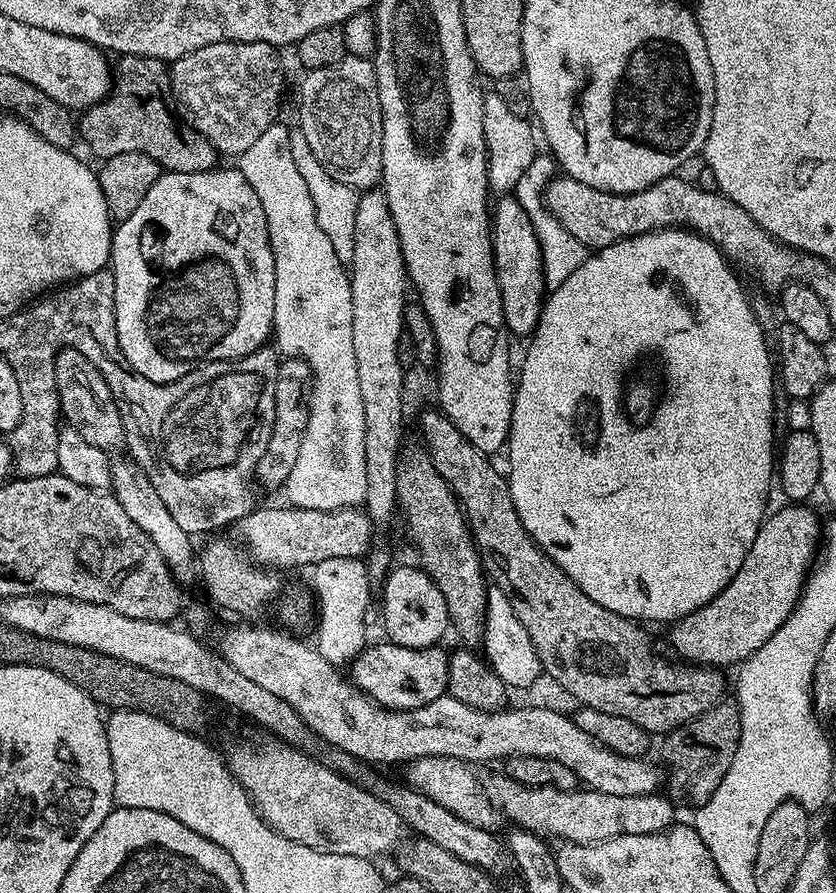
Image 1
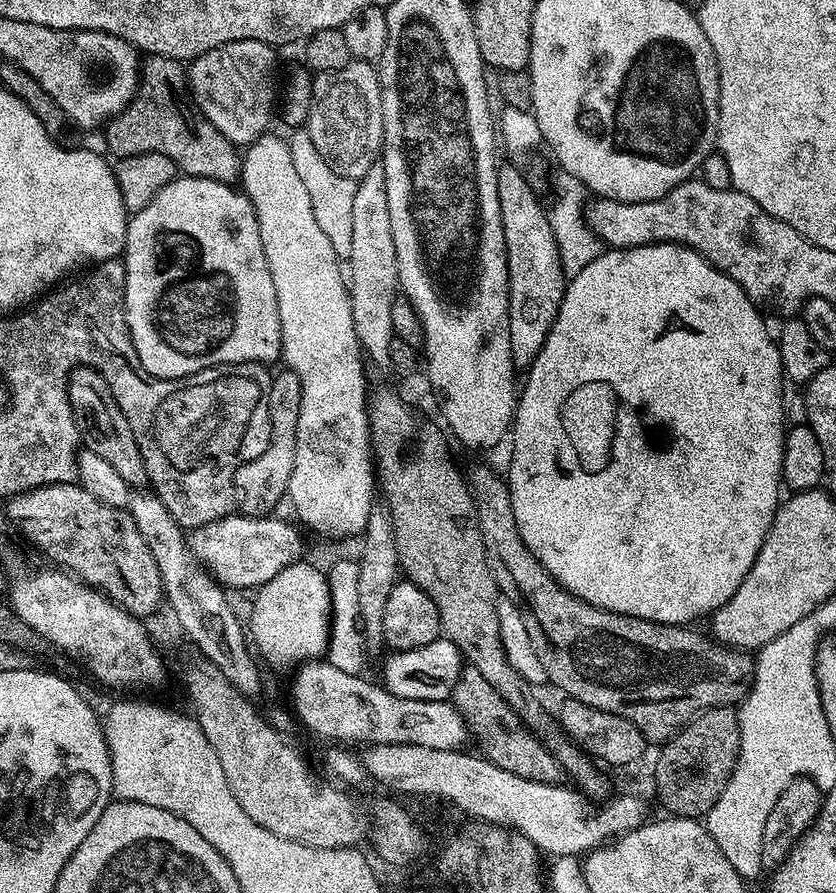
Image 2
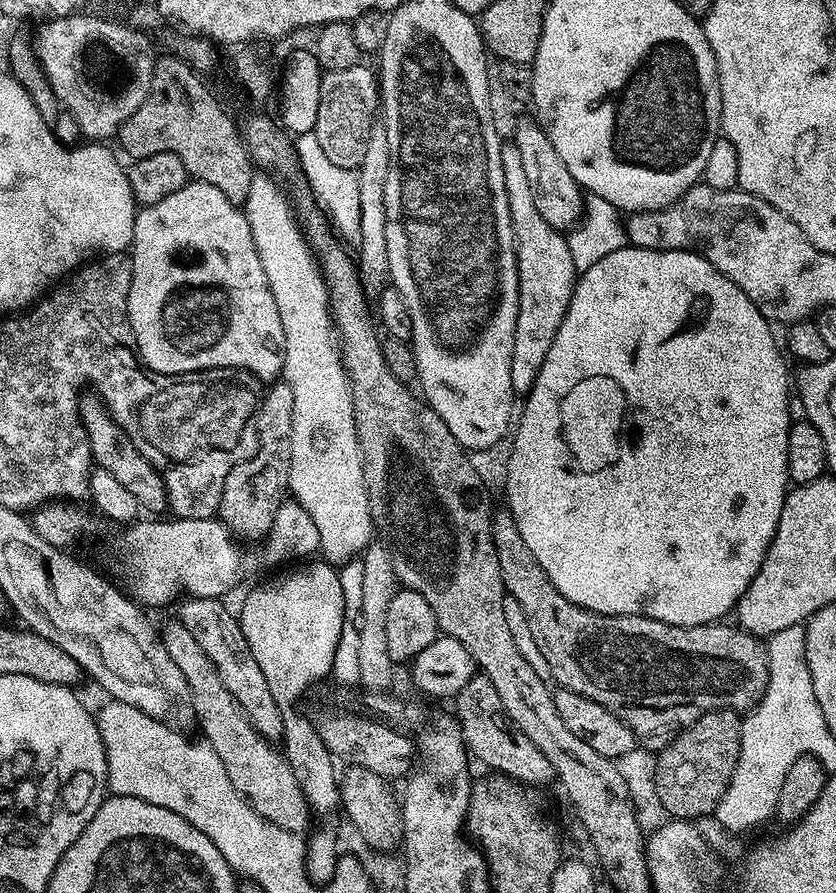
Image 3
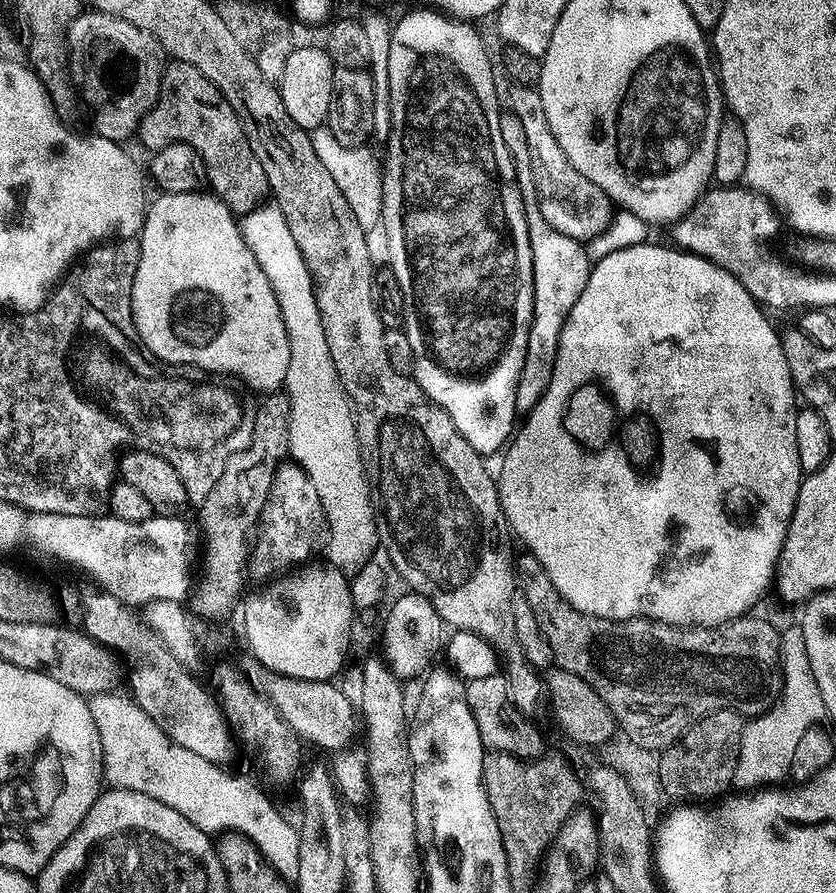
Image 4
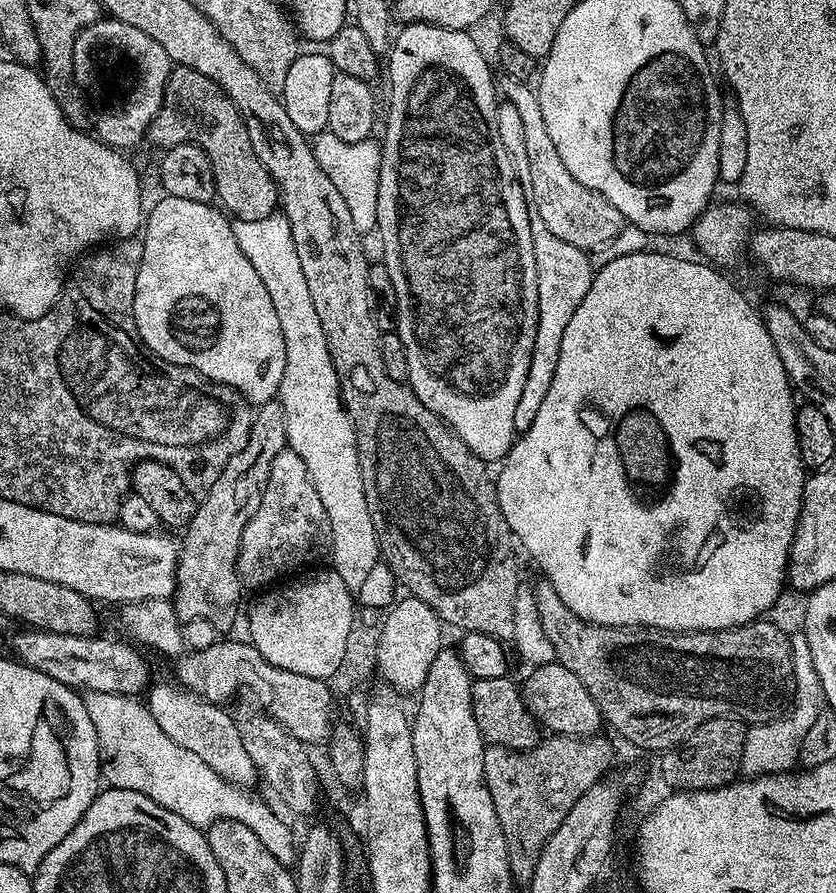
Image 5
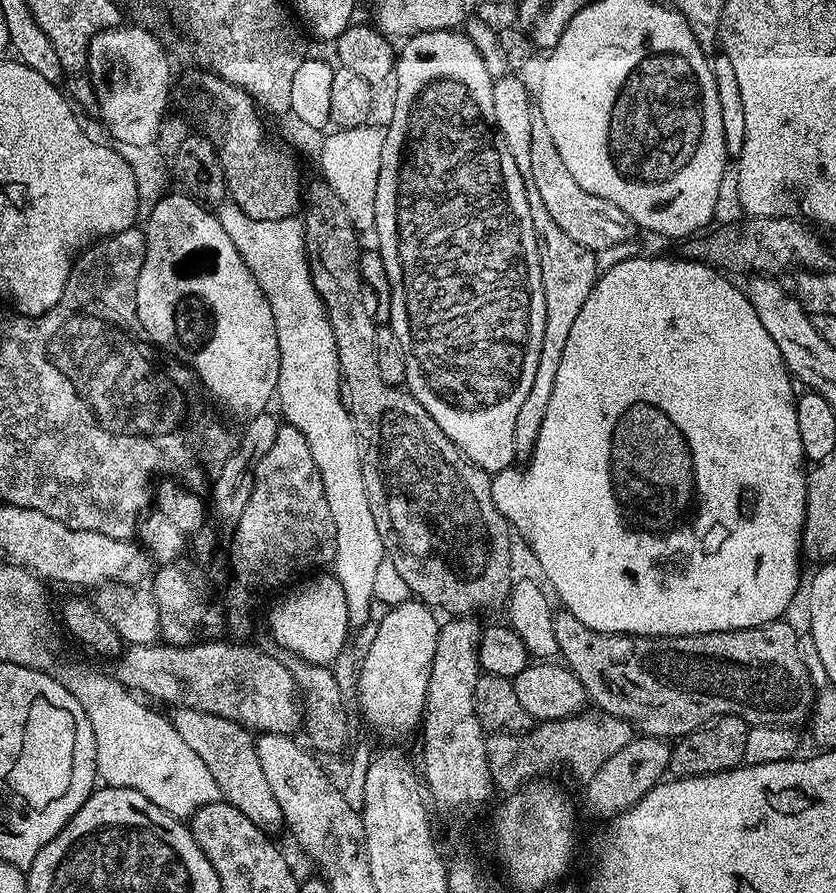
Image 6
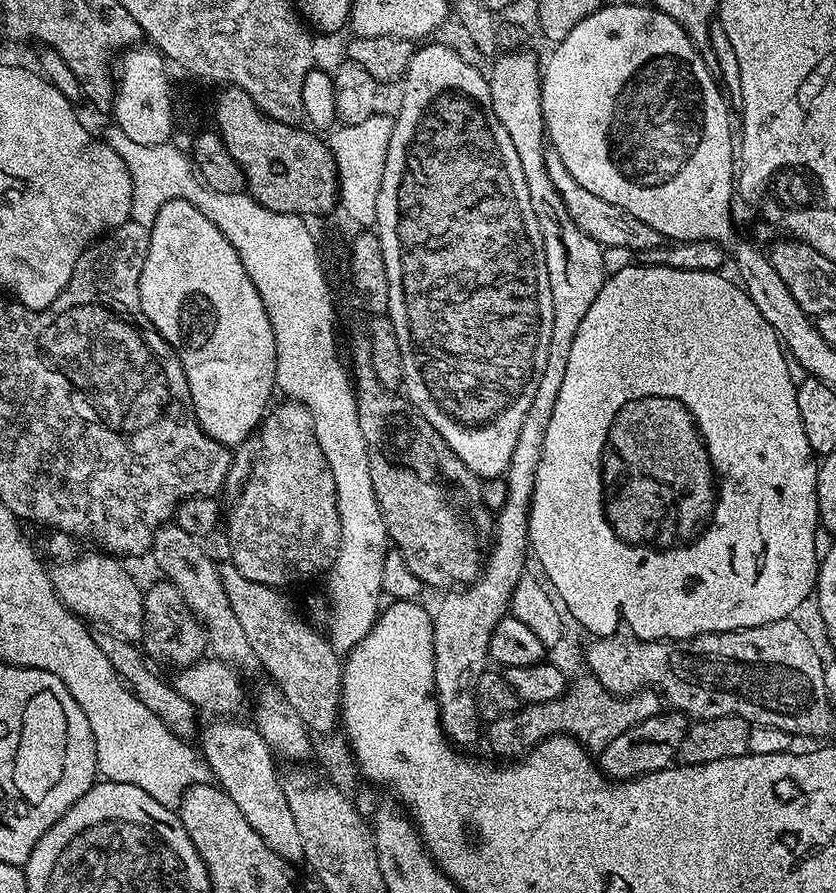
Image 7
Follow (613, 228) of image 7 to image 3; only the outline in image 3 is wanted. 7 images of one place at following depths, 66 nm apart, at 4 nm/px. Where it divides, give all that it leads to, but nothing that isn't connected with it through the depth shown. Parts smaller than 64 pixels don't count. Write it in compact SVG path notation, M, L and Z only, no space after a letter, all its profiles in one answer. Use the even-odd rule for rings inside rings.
M535 121L522 122L516 128L513 141L519 147L522 167L525 168L526 178L529 179L534 193L534 206L538 214L549 222L552 228L569 229L577 223L584 214L586 200L580 185L566 168L566 164L558 155L549 136Z

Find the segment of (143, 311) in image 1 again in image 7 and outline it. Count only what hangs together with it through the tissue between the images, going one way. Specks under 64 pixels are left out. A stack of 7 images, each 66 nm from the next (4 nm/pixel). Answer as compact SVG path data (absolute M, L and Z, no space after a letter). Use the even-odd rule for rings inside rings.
M185 200L166 202L162 206L162 210L158 210L158 218L152 223L148 237L150 238L150 246L140 275L140 305L142 310L146 314L146 318L158 330L161 338L176 351L177 358L184 366L184 373L188 379L190 394L192 395L192 405L196 411L196 421L200 424L200 429L210 438L218 441L219 444L239 446L243 440L249 439L259 429L270 408L270 403L268 404L267 400L271 398L272 392L274 393L276 388L274 330L270 326L266 306L262 306L262 298L258 294L254 282L250 282L250 276L246 274L246 266L242 266L242 258L238 258L234 246L230 246L230 242L226 242L222 230L218 230L218 226L214 226L214 222L210 222L210 218L206 218L206 214L202 214L202 210L198 210L190 202Z

